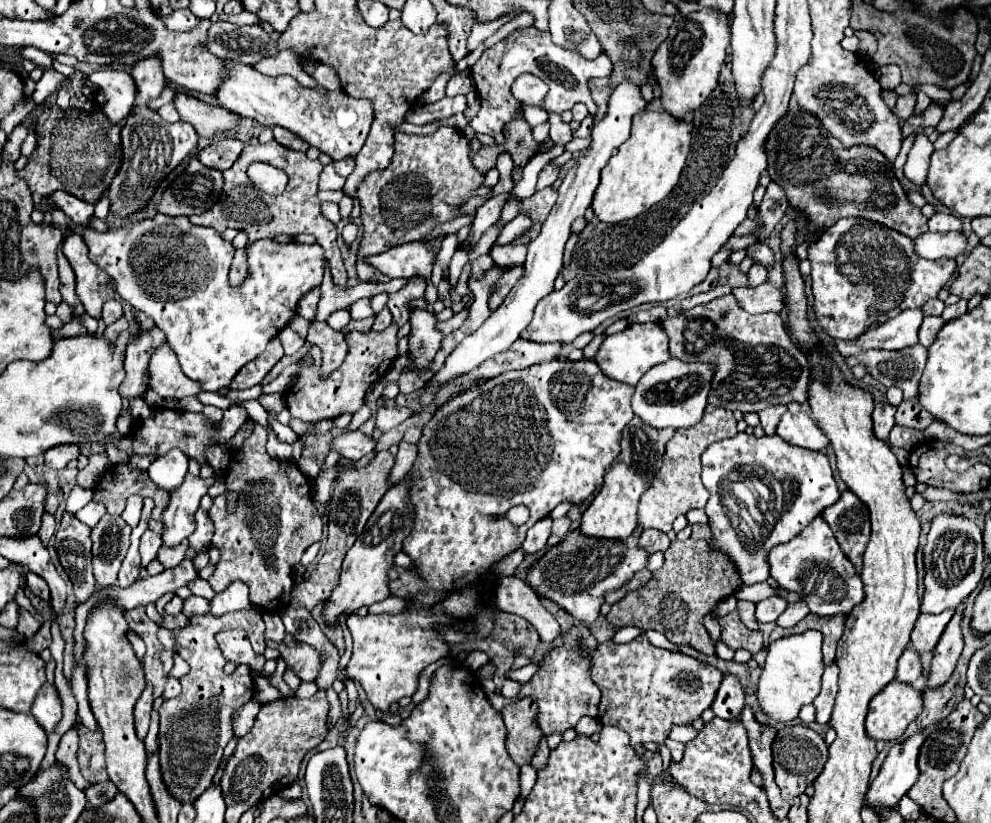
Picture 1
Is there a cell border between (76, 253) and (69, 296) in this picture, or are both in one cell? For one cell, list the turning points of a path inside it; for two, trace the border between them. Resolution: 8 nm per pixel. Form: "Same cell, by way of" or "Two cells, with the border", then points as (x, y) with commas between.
Two cells, with the border (61, 247), (62, 252), (69, 260), (75, 272), (77, 297), (81, 300), (85, 312)

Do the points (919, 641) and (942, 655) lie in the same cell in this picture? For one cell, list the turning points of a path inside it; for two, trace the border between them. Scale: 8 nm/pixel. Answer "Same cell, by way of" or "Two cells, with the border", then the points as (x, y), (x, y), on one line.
Two cells, with the border (933, 652), (956, 610)

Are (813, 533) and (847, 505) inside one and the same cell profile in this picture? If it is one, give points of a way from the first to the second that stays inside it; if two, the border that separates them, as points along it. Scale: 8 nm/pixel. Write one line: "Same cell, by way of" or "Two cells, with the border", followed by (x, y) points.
Two cells, with the border (820, 516), (833, 530), (841, 551), (849, 558), (856, 572), (860, 575)

